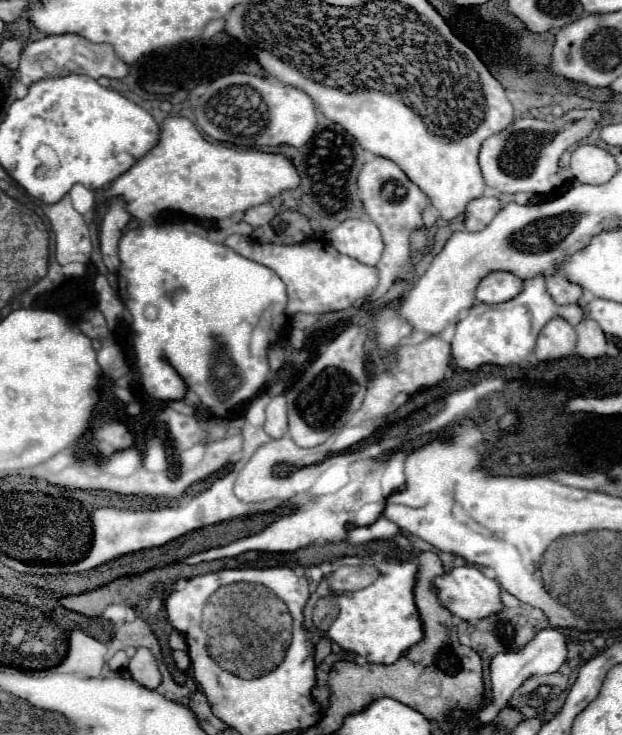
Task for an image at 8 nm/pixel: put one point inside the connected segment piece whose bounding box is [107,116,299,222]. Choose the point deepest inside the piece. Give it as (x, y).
(184, 172)

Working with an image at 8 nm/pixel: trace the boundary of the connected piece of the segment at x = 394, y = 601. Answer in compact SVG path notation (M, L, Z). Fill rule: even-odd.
M397 562L381 564L381 576L367 588L357 592L339 594L339 616L325 632L327 638L337 642L343 650L355 652L373 664L393 664L407 648L423 638L423 624L413 600L417 564Z

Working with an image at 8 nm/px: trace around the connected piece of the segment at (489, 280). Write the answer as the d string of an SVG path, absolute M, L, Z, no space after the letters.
M491 272L477 286L477 300L485 304L499 304L515 298L523 288L523 280L509 272Z

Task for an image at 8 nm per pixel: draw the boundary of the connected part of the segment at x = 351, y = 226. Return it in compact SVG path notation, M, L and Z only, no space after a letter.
M363 218L341 222L335 230L327 232L325 238L335 246L335 250L367 266L375 266L383 252L383 240L379 228L371 220Z

